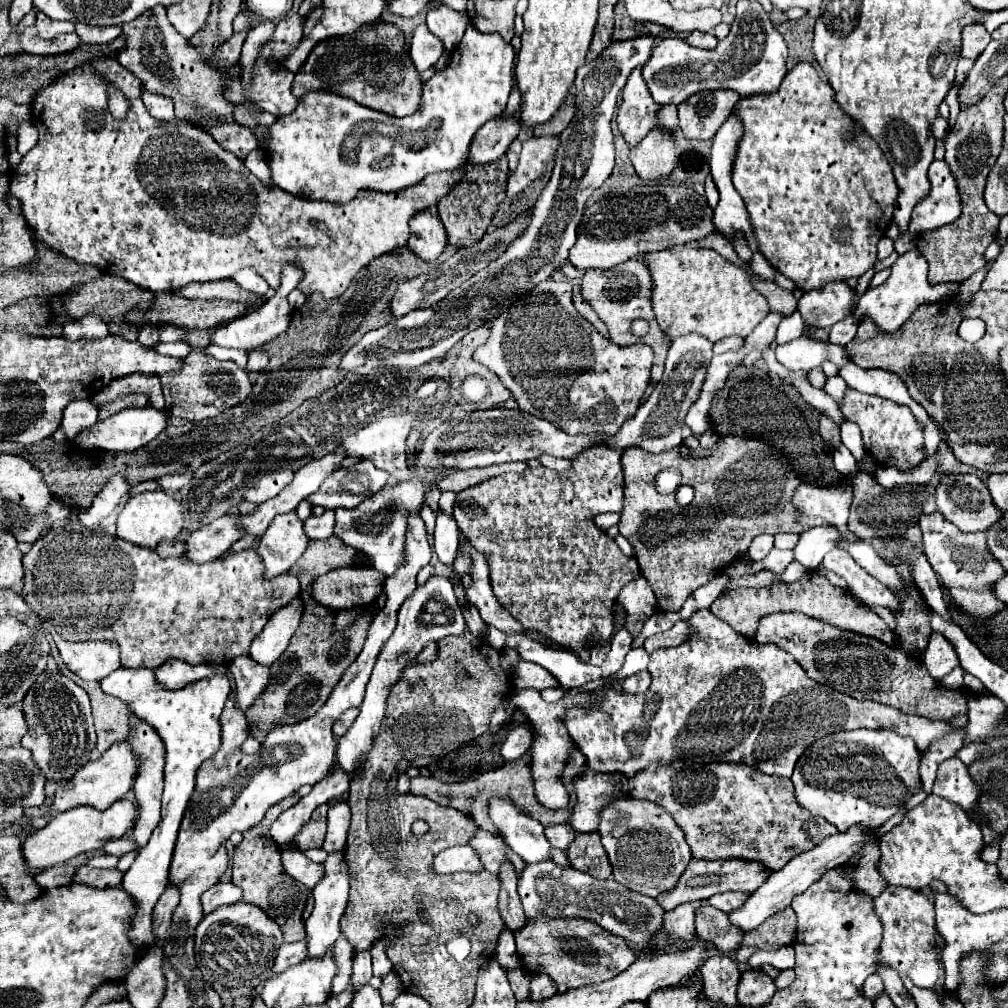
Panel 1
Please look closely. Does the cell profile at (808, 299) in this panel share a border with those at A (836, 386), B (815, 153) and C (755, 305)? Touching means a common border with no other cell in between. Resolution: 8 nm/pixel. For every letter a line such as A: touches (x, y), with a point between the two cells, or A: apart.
A: apart
B: touches (823, 284)
C: apart

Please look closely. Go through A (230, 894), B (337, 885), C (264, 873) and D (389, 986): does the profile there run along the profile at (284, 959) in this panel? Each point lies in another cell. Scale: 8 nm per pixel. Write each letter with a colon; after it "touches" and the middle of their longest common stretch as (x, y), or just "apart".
A: apart
B: touches (306, 947)
C: touches (294, 941)
D: apart

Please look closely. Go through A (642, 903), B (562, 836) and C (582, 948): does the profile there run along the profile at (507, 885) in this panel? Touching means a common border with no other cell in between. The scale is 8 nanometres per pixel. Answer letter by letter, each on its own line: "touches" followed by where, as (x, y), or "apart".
A: touches (520, 901)
B: apart
C: touches (522, 927)

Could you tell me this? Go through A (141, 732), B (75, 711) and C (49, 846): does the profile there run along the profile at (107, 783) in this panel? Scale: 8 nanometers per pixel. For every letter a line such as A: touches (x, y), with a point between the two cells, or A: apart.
A: touches (137, 761)
B: touches (75, 772)
C: touches (90, 806)

